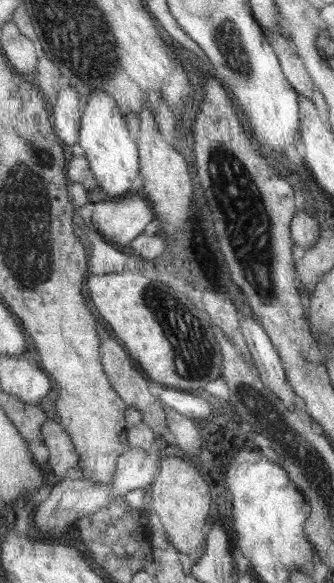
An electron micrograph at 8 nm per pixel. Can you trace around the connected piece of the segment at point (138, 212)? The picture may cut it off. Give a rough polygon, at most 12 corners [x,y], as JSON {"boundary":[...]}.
{"boundary":[[135,192],[95,202],[93,230],[129,246],[155,220]]}

